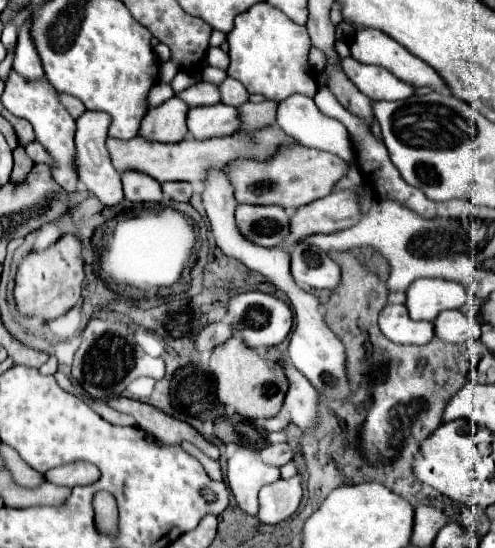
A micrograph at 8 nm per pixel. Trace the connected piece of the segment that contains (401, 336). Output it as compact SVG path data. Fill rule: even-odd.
M388 304L378 324L382 334L396 344L426 344L434 338L434 322L410 320L404 304Z

